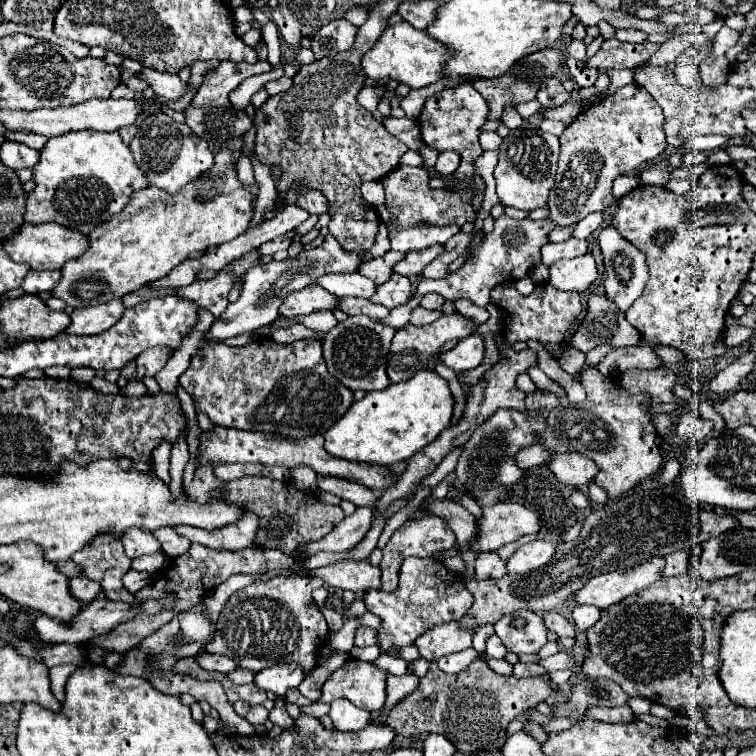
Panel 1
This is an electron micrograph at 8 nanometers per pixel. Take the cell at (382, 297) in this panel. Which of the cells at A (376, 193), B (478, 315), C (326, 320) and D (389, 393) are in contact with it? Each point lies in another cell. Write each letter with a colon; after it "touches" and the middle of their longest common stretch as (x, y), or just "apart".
A: apart
B: apart
C: apart
D: apart

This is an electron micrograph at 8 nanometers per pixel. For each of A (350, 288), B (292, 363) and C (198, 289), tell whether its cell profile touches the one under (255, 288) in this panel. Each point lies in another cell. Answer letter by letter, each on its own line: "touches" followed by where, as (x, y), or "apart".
A: touches (334, 272)
B: touches (213, 340)
C: touches (247, 270)

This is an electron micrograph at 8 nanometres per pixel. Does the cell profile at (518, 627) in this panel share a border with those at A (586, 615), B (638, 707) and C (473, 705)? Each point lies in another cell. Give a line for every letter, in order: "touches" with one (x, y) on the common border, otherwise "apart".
A: apart
B: apart
C: apart

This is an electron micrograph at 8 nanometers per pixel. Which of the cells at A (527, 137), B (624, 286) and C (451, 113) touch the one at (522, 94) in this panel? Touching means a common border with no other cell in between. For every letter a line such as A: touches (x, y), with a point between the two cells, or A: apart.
A: apart
B: apart
C: touches (481, 96)

